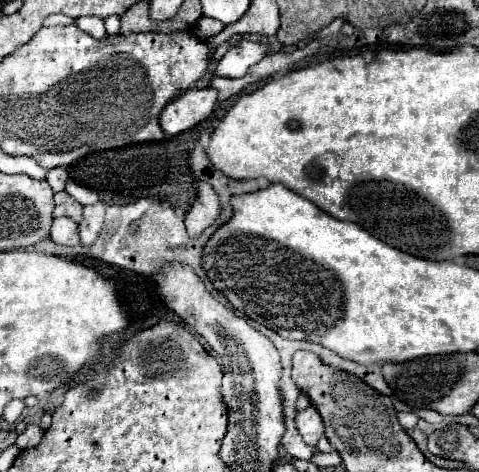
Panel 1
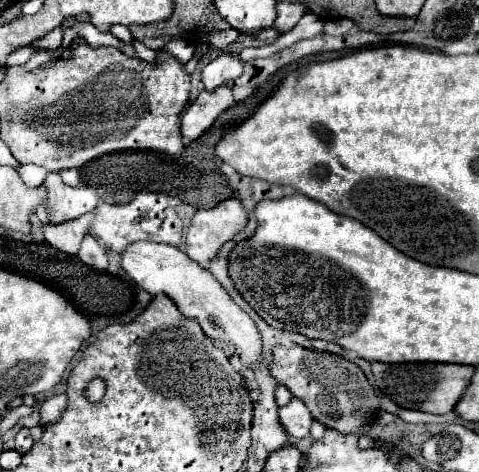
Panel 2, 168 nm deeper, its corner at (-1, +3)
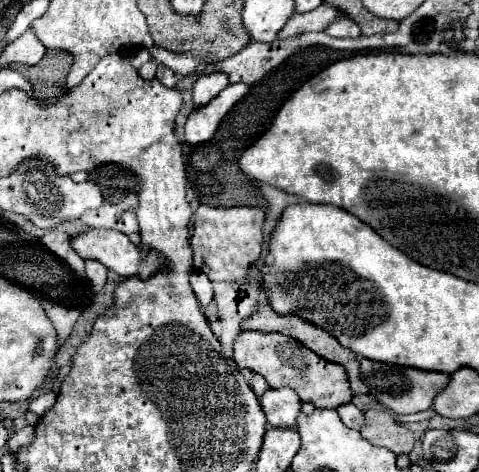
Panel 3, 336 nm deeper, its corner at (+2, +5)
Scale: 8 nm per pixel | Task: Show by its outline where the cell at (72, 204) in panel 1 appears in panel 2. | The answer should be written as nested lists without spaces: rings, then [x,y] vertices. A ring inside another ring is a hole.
[[[49,173],[43,183],[47,185],[49,195],[47,201],[37,209],[37,217],[41,223],[63,223],[69,219],[77,219],[95,209],[99,203],[95,189],[87,185],[69,187],[61,181],[59,173]]]

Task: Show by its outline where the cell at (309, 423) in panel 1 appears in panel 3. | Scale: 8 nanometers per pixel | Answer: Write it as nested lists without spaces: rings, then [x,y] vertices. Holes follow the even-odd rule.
[[[288,387],[264,391],[260,405],[272,427],[296,427],[296,417],[300,413],[300,397],[296,391]]]

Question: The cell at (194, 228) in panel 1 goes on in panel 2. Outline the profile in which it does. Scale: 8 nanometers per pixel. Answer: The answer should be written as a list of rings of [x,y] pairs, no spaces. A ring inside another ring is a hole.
[[[235,197],[221,201],[211,209],[197,211],[191,219],[191,227],[187,229],[185,253],[207,269],[209,259],[217,253],[217,249],[225,241],[233,239],[233,235],[243,229],[245,223],[247,213]]]

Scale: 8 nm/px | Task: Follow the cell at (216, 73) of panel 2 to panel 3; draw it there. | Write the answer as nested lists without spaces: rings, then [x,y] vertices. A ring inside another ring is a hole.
[[[216,73],[216,75],[200,75],[198,81],[192,87],[192,101],[194,101],[194,109],[204,107],[210,99],[214,99],[224,87],[228,85],[228,79],[224,77],[224,73]]]

